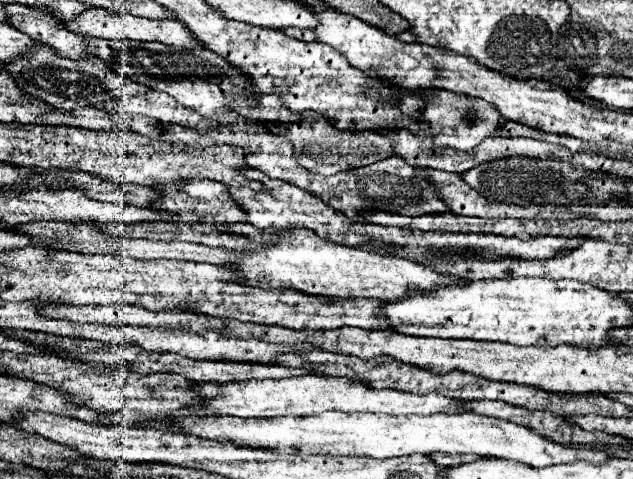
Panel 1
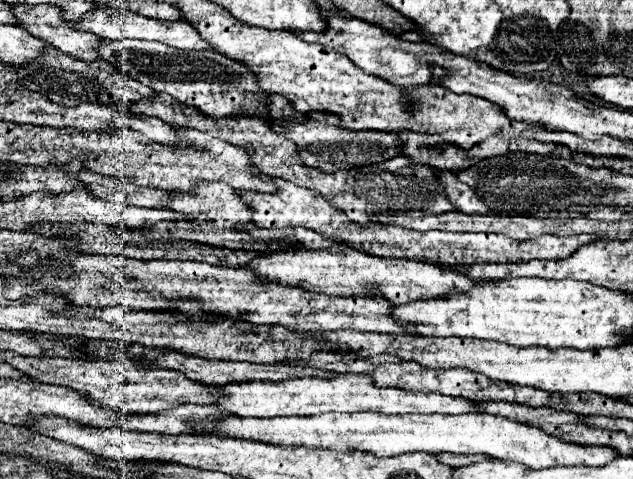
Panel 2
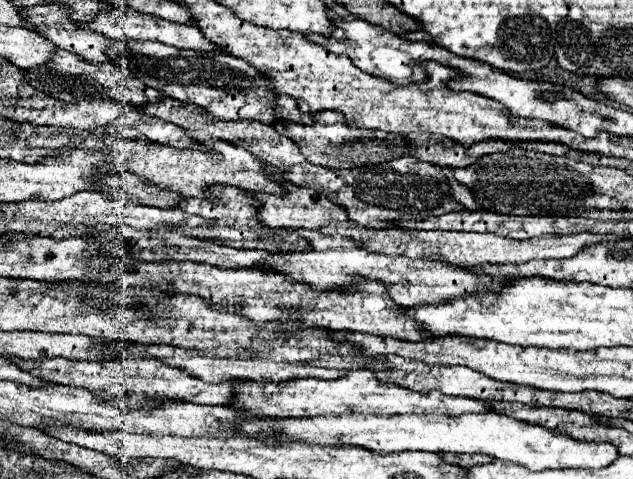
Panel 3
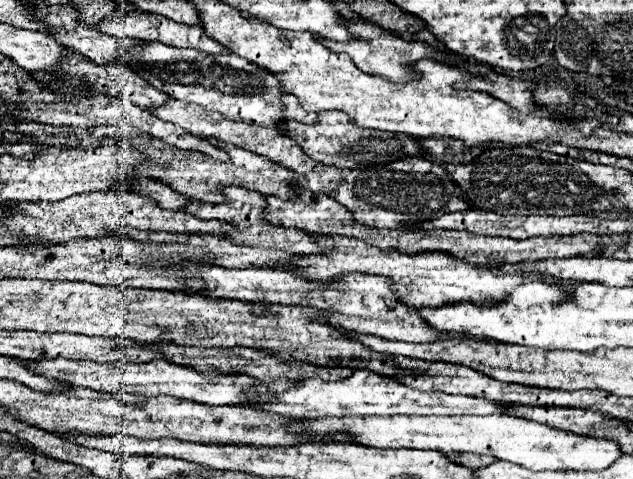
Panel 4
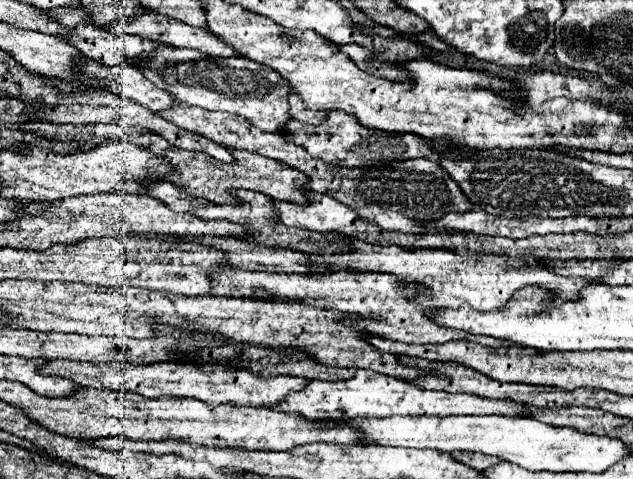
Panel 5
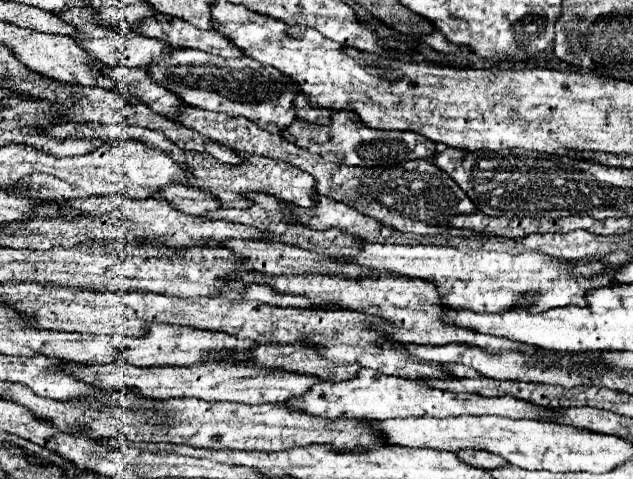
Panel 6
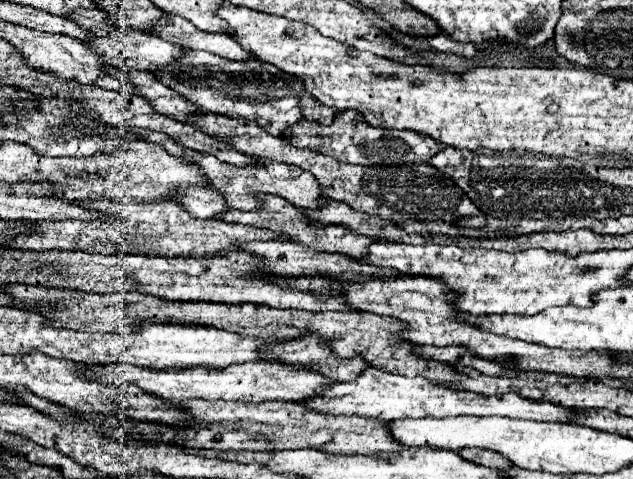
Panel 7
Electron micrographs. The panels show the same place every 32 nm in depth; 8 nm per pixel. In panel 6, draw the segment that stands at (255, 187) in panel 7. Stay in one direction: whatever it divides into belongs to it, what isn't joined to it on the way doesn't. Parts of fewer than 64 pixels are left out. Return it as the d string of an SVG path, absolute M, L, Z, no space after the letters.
M126 128L126 130L132 134L132 138L146 142L146 144L152 144L154 148L164 148L164 150L168 150L168 156L176 156L176 160L180 160L182 164L188 164L188 168L192 168L192 172L196 172L196 180L192 182L192 186L200 186L204 190L214 192L216 198L220 198L226 208L250 208L252 200L246 198L248 192L272 194L276 198L282 198L282 200L296 204L296 206L302 206L302 208L312 208L312 204L316 204L314 196L318 192L316 192L314 176L308 172L302 172L296 166L268 160L268 158L260 158L254 154L244 154L244 152L242 152L242 156L246 156L246 162L242 166L228 166L228 164L218 162L214 156L182 150L174 142L168 142L162 132L152 132L152 130L144 130L144 128Z

